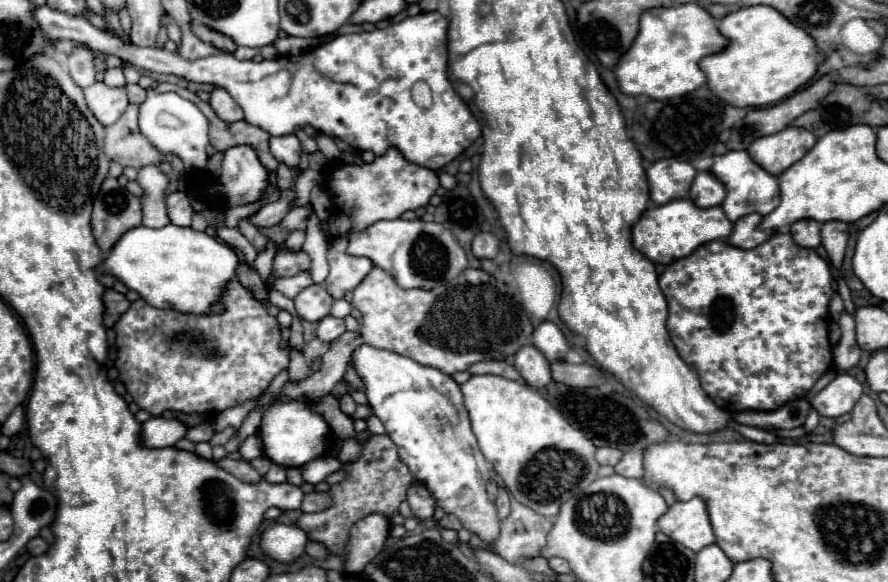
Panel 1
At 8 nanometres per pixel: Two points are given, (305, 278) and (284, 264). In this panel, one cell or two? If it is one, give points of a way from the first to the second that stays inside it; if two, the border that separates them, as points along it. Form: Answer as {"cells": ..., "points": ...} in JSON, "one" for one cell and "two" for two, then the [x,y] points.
{"cells":"two","points":[[272,288],[277,279],[294,277],[295,275],[302,273],[303,271],[309,272]]}

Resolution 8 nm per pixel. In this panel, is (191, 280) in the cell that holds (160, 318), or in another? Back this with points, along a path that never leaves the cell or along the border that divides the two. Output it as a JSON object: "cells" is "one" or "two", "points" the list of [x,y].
{"cells":"two","points":[[140,298],[153,307],[175,309],[175,311],[181,311],[181,313],[204,315],[217,312]]}

